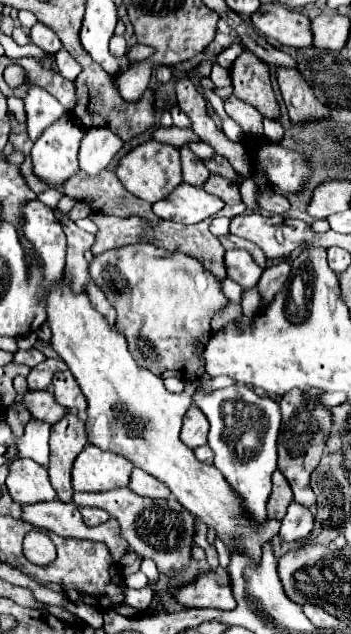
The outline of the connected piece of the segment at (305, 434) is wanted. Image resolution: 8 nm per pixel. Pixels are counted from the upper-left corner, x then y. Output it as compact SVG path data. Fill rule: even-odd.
M291 390L291 392L287 392L287 396L281 398L283 420L281 420L279 440L277 440L277 444L279 444L277 446L279 448L279 472L291 484L295 502L299 502L307 508L315 504L315 494L309 488L309 476L317 468L317 464L323 456L323 450L325 450L325 440L333 428L331 426L331 414L327 412L327 408L315 402L317 394L319 394L317 390L309 392L309 396L313 398L313 402L309 402L309 404L301 402L301 390ZM305 456L307 456L307 466L305 466Z

